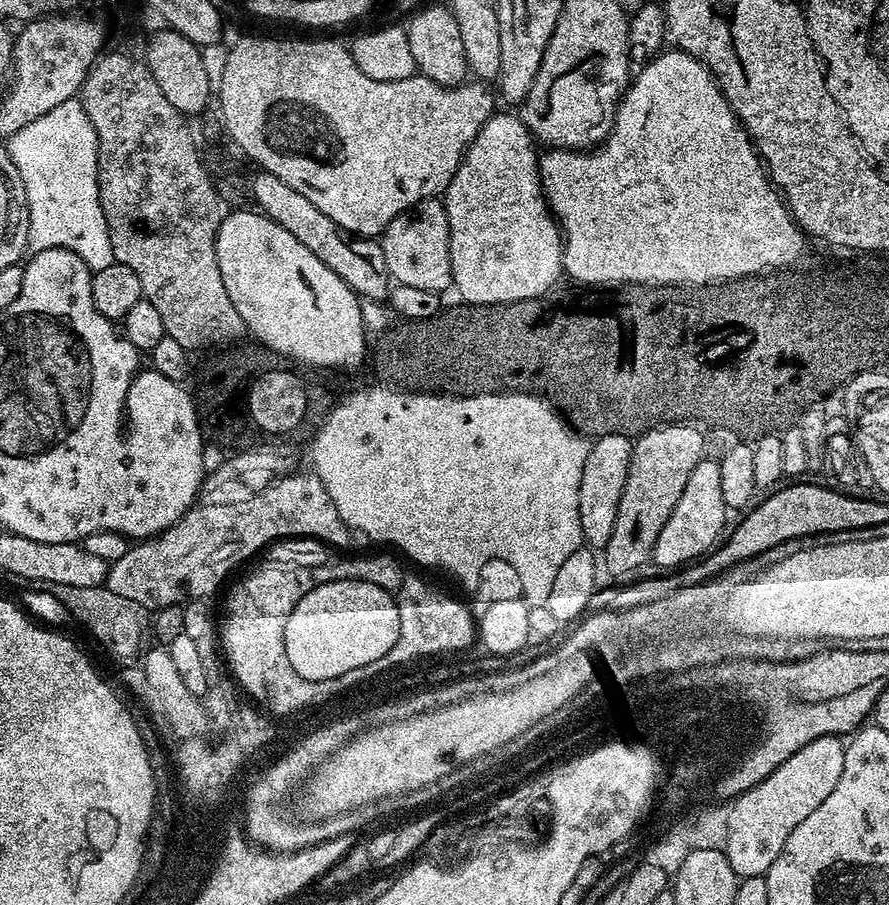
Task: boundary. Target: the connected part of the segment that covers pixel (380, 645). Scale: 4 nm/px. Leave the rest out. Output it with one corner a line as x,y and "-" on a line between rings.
317,582
294,606
286,622
286,658
307,680
333,680
360,666
370,666
398,642
400,615
391,591
371,582

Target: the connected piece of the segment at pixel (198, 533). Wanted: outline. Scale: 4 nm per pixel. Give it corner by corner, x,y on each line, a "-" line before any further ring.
303,474
298,480
284,481
277,485
272,492
265,493
260,499
243,507
208,508
203,511
199,506
192,506
184,516
171,528
143,542
136,542
129,547
122,558
111,561
108,568
106,586
114,590
114,594
122,594
122,598
130,598
130,602
138,602
145,610
159,610
179,604
181,606
193,601
211,597
211,592
239,566
243,560
248,560
259,548
267,549
273,542
281,538
311,538
325,545
337,544
344,548
354,537
353,529
338,514
333,507
333,501
324,495
313,474

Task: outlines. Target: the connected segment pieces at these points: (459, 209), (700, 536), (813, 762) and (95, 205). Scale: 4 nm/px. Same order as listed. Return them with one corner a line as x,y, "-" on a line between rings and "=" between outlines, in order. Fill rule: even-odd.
497,111
488,117
479,128
475,129
472,141
468,144
464,156
459,157
456,172
448,188
442,194
442,203
448,219
448,245
450,246
450,262
452,263
452,282
455,291
460,291
460,300
470,304
497,304
512,300
512,296
532,296
532,292
544,292
548,284
562,276
562,236
558,231
557,221
554,219
540,186
540,166
538,163
537,145
534,137
524,125
519,115
=
712,458
700,460
698,466
690,470
686,490
682,490
678,506
674,506
670,518
666,518
666,526
662,526
662,534
658,534
658,542
654,542
651,563
660,568
676,568
679,564
687,565
713,551
725,535
724,519
727,516
730,516
730,509
724,505
722,498
720,465
=
823,736
798,750
798,754
790,754
774,774
762,778
758,786
746,790
741,796
735,797
728,808
728,825
726,826
726,842
723,852
728,856
730,866
736,871
737,877
764,876
769,866
782,854
782,846
786,846
786,838
794,834
798,822
804,821
809,814
814,814
822,802
826,802
830,790
838,786
838,778
842,778
842,762
844,761
845,741
839,736
=
79,99
46,110
46,114
9,136
6,147
20,175
24,203
28,205
28,248
32,252
65,248
78,254
93,272
110,266
114,262
112,243
98,186
100,143

